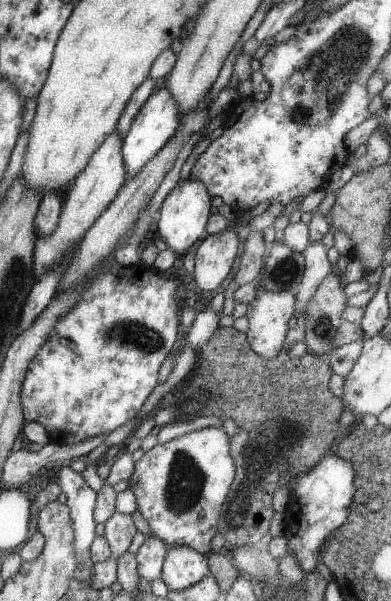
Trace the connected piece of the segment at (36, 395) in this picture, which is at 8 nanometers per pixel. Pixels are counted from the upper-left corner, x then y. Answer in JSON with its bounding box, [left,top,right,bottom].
[19,258,181,444]

